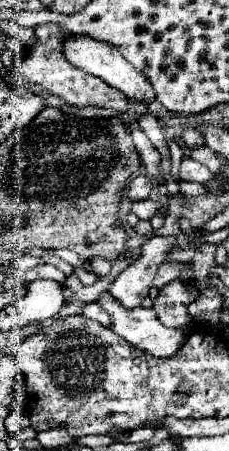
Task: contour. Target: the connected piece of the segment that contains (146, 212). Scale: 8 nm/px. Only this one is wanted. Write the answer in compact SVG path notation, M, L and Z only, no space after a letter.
M144 199L132 205L132 213L136 213L140 219L150 219L152 215L156 215L158 211L166 209L166 201L152 201L152 199Z

